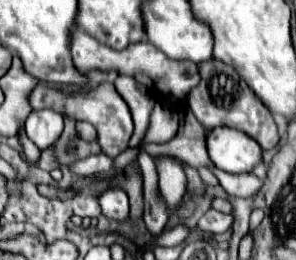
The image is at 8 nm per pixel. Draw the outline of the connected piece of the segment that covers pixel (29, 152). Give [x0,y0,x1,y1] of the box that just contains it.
[18,126,40,162]

